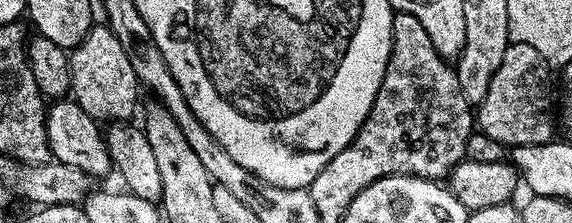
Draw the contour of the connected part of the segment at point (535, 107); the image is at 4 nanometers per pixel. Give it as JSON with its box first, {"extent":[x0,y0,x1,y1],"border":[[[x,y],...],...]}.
{"extent":[478,43,554,149],"border":[[[509,43],[506,54],[502,54],[502,66],[494,70],[494,78],[490,78],[486,98],[478,106],[479,131],[485,132],[490,138],[494,138],[494,142],[503,144],[509,149],[549,143],[554,133],[552,133],[552,80],[548,74],[550,67],[532,46]]]}

